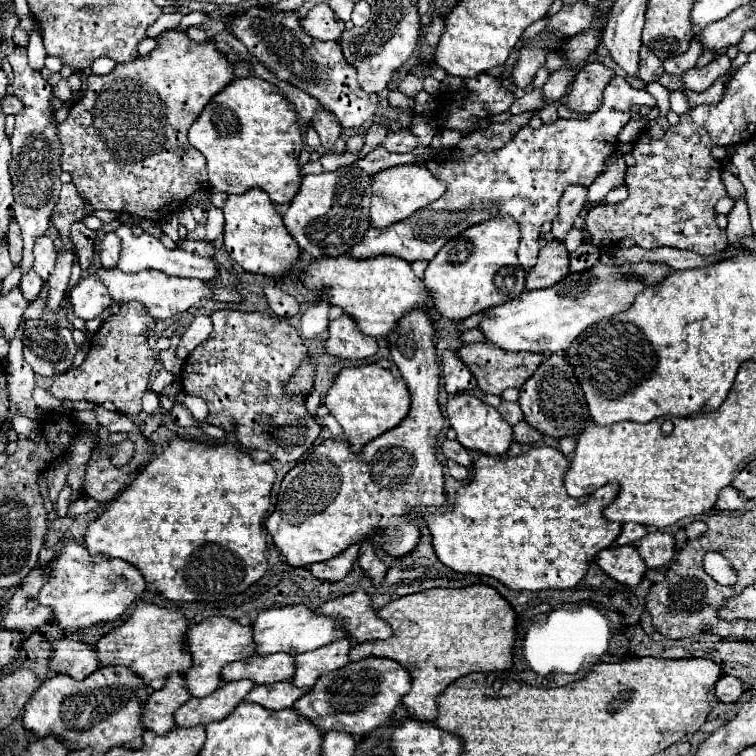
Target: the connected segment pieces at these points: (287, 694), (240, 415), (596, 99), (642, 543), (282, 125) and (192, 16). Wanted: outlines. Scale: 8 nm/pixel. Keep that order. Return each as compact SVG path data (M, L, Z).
M276 682L276 684L264 684L264 686L254 686L244 702L260 704L262 708L268 710L284 710L290 708L300 696L304 696L308 688L296 688L292 682Z
M220 310L220 348L194 350L182 368L180 384L182 390L190 396L200 396L208 404L206 422L218 426L226 432L236 432L242 446L254 450L266 450L270 456L282 464L296 462L304 452L312 448L320 436L320 422L308 414L304 398L300 394L290 396L284 388L302 364L308 348L304 346L298 332L284 320L260 312L238 312L238 310Z
M600 62L588 64L584 70L574 80L574 88L568 94L568 110L572 112L582 112L582 114L592 114L600 108L602 104L602 94L608 82L614 78L614 70Z
M650 532L642 540L638 540L634 546L642 556L646 568L664 566L674 556L674 536L666 532Z
M238 78L216 94L188 130L188 142L206 158L212 192L244 194L258 186L274 204L290 202L302 184L298 156L304 148L296 108L262 78Z
M190 12L190 14L186 14L186 16L180 20L180 24L176 26L176 30L186 30L186 28L198 26L198 24L202 24L202 22L206 22L206 14L204 14L204 12Z

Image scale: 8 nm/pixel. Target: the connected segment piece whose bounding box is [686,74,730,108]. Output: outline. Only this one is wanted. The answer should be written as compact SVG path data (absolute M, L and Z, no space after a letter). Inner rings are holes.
M730 74L722 76L722 78L718 80L718 84L716 84L716 86L708 88L708 92L698 94L698 92L692 92L692 90L686 90L686 96L688 96L688 98L692 98L690 108L696 108L696 106L700 106L700 104L718 104L718 102L720 102L720 98L722 98L722 94L724 94L724 80L726 80L728 76L730 76Z

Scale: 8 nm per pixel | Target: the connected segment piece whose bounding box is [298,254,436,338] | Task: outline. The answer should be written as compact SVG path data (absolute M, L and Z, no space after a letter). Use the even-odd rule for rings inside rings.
M348 254L320 256L298 274L298 280L308 290L318 294L326 292L328 304L340 306L344 314L354 318L360 332L372 338L388 336L394 330L396 320L412 308L426 308L432 316L436 316L436 310L430 308L432 298L428 296L422 280L412 272L406 260L396 256L374 256L370 260L358 260Z

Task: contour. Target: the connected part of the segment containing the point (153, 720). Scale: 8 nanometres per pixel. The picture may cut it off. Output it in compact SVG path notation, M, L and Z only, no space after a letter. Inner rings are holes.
M172 674L168 676L162 690L152 692L146 700L146 706L142 710L142 724L146 730L152 730L156 734L170 732L174 724L174 710L180 708L186 700L190 700L188 690L184 688L182 676Z

